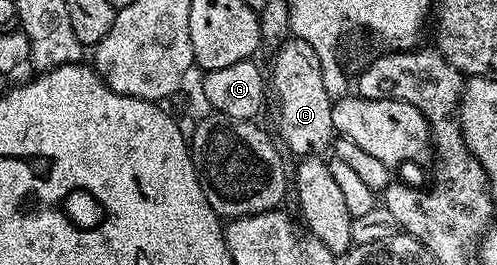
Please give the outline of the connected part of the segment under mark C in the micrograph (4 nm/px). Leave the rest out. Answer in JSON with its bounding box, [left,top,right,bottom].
[269,37,335,157]

